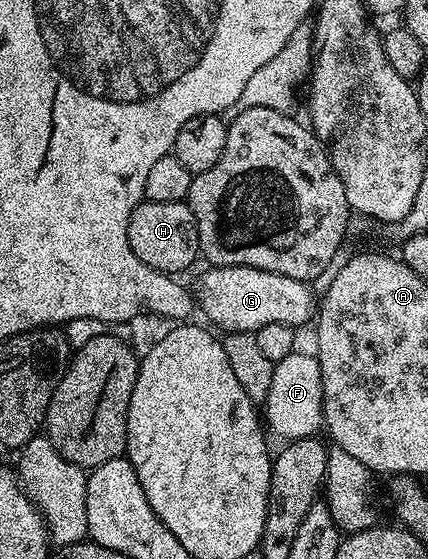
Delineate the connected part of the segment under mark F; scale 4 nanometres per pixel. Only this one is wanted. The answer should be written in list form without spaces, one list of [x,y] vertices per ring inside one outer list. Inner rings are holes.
[[[296,350],[275,363],[272,383],[263,403],[263,416],[268,426],[286,441],[314,437],[324,425],[323,377],[318,357]]]

